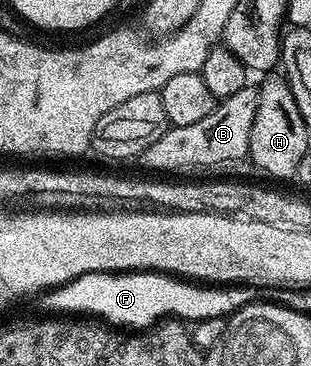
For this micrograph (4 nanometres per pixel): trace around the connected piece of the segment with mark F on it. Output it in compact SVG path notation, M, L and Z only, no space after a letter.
M158 271L150 273L86 273L36 298L43 315L90 315L123 329L141 331L164 319L191 323L207 318L227 318L247 305L256 304L255 285L208 285Z

